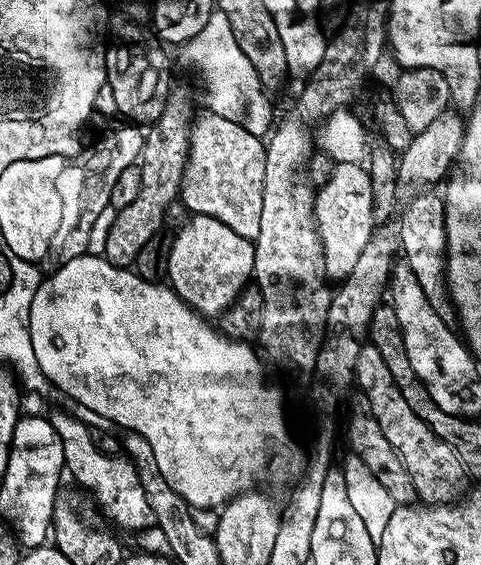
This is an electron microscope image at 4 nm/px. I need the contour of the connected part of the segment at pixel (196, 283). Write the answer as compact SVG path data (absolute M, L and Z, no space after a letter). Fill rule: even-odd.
M192 215L181 225L180 232L172 235L167 282L199 315L219 317L249 286L255 248L253 240L238 237L238 233L234 233L230 225L222 225L218 217Z

